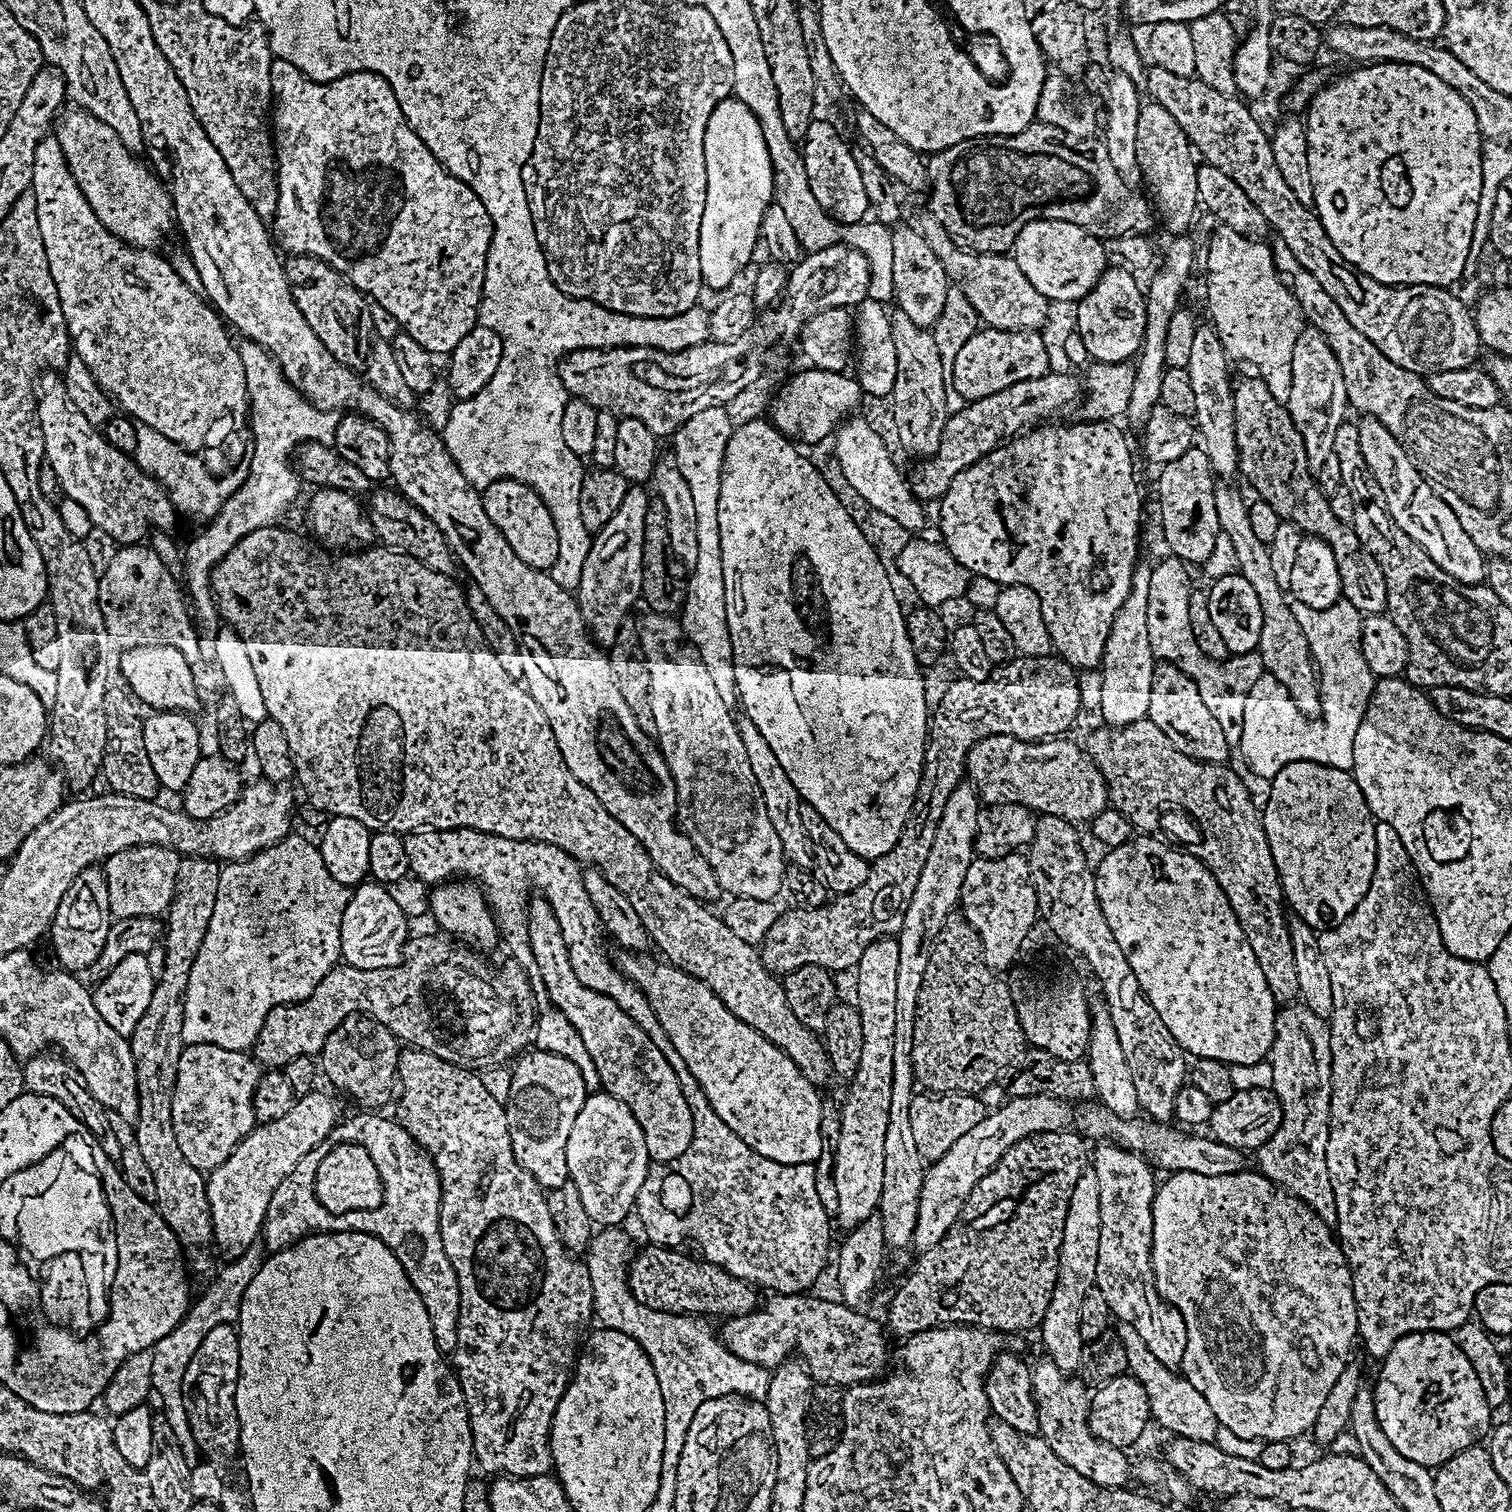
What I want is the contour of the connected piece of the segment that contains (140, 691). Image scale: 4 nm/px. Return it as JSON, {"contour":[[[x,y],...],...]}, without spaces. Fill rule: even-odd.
{"contour":[[[137,644],[123,650],[125,652],[118,656],[120,672],[125,680],[123,683],[141,705],[149,704],[152,710],[195,713],[200,704],[196,676],[192,673],[193,665],[179,650],[169,644]]]}

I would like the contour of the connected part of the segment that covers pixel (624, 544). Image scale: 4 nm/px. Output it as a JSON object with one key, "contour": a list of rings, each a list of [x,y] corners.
{"contour":[[[640,486],[629,487],[626,498],[622,498],[621,504],[618,506],[618,511],[614,513],[614,518],[610,518],[610,522],[606,522],[606,526],[602,526],[602,530],[595,533],[592,537],[592,545],[590,546],[590,554],[586,554],[586,566],[582,566],[582,582],[574,590],[574,595],[577,604],[580,605],[580,613],[584,619],[584,627],[588,629],[592,634],[593,640],[601,646],[611,646],[614,642],[614,638],[618,634],[620,624],[629,615],[628,612],[635,606],[636,600],[641,599],[640,591],[642,590],[642,546],[644,545],[644,527],[646,526],[646,510],[648,509],[648,501],[650,499],[649,493],[644,493],[645,489]]]}

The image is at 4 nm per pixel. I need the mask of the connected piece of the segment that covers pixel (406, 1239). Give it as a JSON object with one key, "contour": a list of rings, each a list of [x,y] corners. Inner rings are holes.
{"contour":[[[399,1122],[394,1126],[394,1146],[402,1164],[408,1170],[408,1196],[412,1192],[412,1204],[404,1202],[402,1216],[394,1216],[394,1224],[382,1224],[382,1228],[367,1228],[365,1233],[376,1236],[402,1262],[402,1270],[406,1270],[406,1278],[418,1290],[422,1298],[422,1306],[426,1306],[426,1314],[430,1314],[430,1326],[434,1330],[434,1342],[441,1354],[451,1354],[456,1349],[456,1319],[460,1313],[460,1291],[454,1274],[454,1266],[450,1266],[450,1258],[446,1258],[446,1250],[442,1250],[442,1234],[440,1233],[440,1179],[434,1162],[428,1153],[416,1143]]]}

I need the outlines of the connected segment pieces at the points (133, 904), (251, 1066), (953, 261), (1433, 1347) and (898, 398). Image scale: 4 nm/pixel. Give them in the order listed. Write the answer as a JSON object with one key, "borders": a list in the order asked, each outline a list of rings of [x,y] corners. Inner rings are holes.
{"borders":[[[[155,842],[137,843],[130,849],[115,853],[103,861],[104,876],[110,890],[110,906],[115,919],[138,918],[139,916],[159,917],[167,913],[168,904],[174,894],[174,878],[178,878],[181,855]]],[[[184,1044],[179,1049],[177,1078],[172,1100],[174,1135],[186,1162],[203,1174],[214,1171],[233,1150],[257,1127],[254,1118],[254,1086],[258,1086],[261,1065],[247,1051],[235,1052],[213,1044]]],[[[929,235],[927,239],[935,254],[941,260],[949,281],[955,282],[962,291],[968,293],[968,300],[974,306],[974,310],[981,321],[991,322],[1001,328],[1021,332],[1034,332],[1043,329],[1043,324],[1048,320],[1050,301],[1042,294],[1038,294],[1038,290],[1034,290],[1034,286],[1030,286],[1030,278],[1026,278],[1026,274],[1022,274],[1022,270],[1018,270],[1018,262],[1012,259],[1011,255],[969,252],[956,247],[947,235]]],[[[1449,1333],[1406,1334],[1394,1342],[1391,1350],[1382,1356],[1382,1362],[1384,1365],[1380,1368],[1380,1377],[1376,1380],[1376,1420],[1380,1423],[1378,1432],[1390,1438],[1390,1446],[1394,1446],[1398,1454],[1410,1458],[1410,1462],[1418,1462],[1435,1470],[1460,1451],[1475,1445],[1480,1440],[1479,1436],[1484,1438],[1489,1435],[1494,1409],[1486,1402],[1486,1394],[1482,1394],[1482,1382],[1478,1382],[1478,1374],[1474,1374],[1470,1358],[1462,1354]]],[[[902,311],[891,313],[892,333],[894,334],[894,354],[898,354],[898,370],[894,378],[894,390],[890,397],[892,403],[892,420],[896,423],[896,436],[900,444],[916,458],[924,458],[940,447],[942,430],[949,418],[946,406],[946,386],[949,381],[942,374],[942,354],[938,354],[936,339],[927,327],[915,325]]]]}

